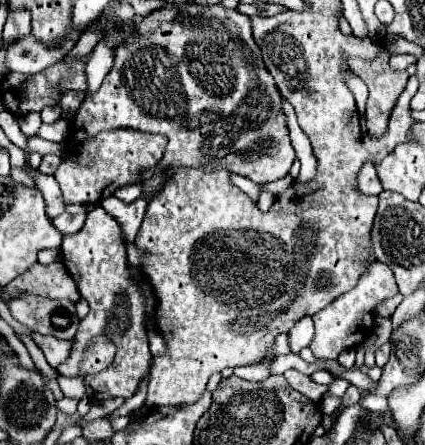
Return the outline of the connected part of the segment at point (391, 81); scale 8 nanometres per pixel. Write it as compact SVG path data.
M382 43L380 53L372 61L364 61L358 57L346 57L348 67L368 85L368 101L366 101L366 125L368 133L380 137L386 131L390 109L394 101L402 93L408 81L406 71L394 71L388 65L390 49Z

